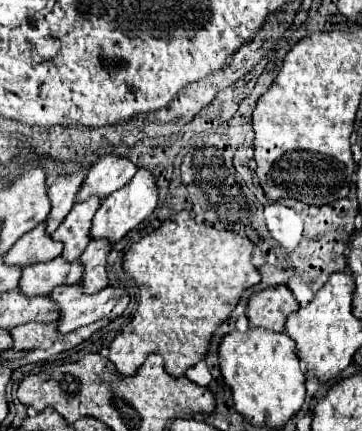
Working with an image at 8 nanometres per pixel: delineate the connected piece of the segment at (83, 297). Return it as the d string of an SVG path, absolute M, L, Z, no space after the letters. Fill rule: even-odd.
M82 283L54 287L50 297L62 307L58 329L70 333L100 319L118 319L128 305L128 293L122 287L106 287L98 293L84 293Z

